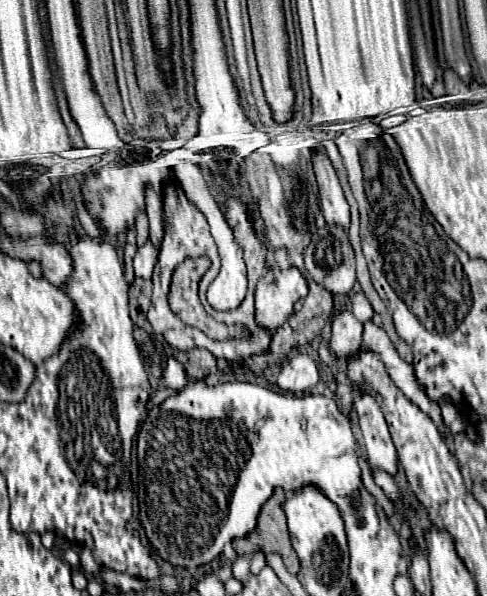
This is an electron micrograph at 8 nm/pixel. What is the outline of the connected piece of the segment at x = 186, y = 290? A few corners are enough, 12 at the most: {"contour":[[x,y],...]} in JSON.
{"contour":[[185,259],[169,289],[171,311],[207,337],[223,341],[243,335],[203,309],[199,279],[209,259]]}

